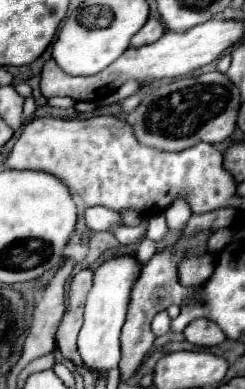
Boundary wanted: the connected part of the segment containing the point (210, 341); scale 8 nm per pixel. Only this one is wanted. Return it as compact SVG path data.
M195 319L185 327L185 339L199 347L215 347L225 339L225 333L209 319Z

